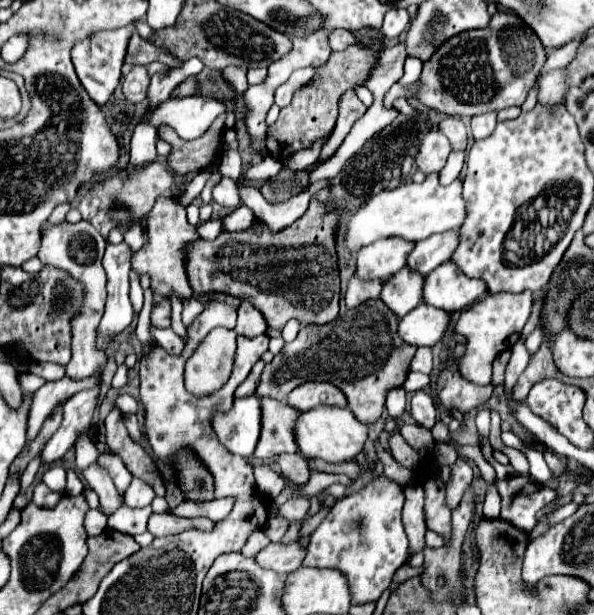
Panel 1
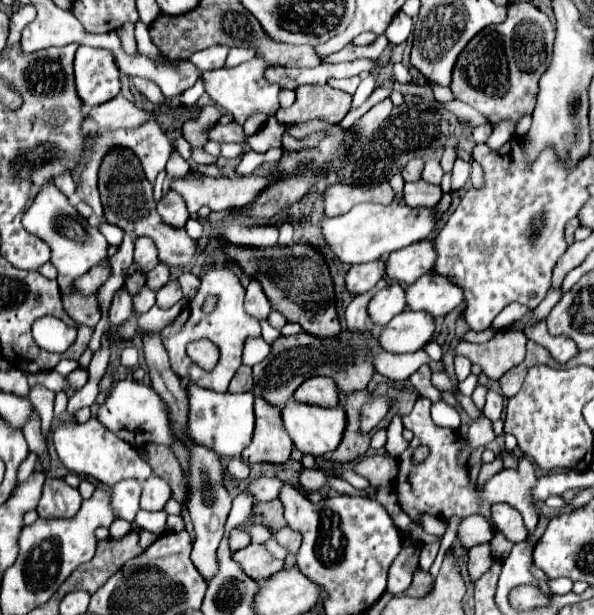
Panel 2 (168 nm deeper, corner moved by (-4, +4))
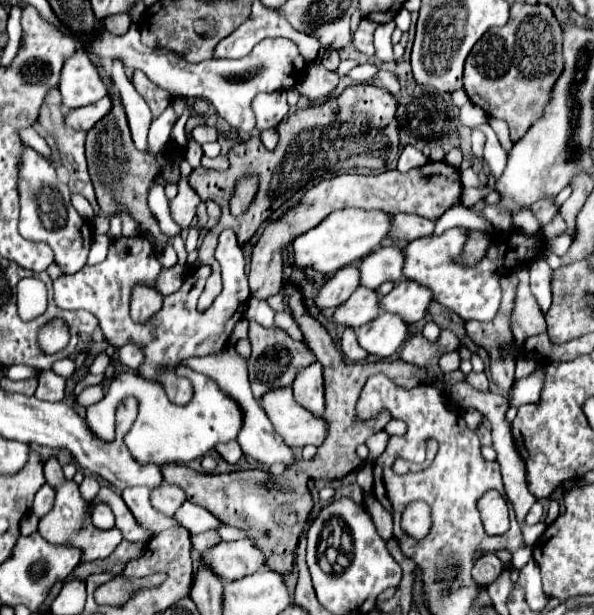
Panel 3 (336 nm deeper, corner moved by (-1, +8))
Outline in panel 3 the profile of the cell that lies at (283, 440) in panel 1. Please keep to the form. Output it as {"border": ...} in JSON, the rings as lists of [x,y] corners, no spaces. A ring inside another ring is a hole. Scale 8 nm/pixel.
{"border":[[[227,442],[227,444],[219,444],[215,446],[215,450],[221,454],[221,458],[229,464],[237,464],[237,460],[241,458],[241,448],[237,442]]]}

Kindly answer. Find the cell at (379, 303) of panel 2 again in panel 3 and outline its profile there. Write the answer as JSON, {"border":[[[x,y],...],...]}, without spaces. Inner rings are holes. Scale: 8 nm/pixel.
{"border":[[[357,288],[347,302],[343,302],[335,314],[333,320],[341,328],[359,328],[367,322],[371,322],[379,314],[379,298],[377,292]]]}

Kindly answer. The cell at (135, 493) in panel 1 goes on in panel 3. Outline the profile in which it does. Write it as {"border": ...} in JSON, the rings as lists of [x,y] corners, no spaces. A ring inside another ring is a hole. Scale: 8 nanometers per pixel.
{"border":[[[165,482],[151,492],[151,504],[167,516],[173,516],[185,500],[187,496],[183,490],[179,490],[179,486],[171,486]]]}

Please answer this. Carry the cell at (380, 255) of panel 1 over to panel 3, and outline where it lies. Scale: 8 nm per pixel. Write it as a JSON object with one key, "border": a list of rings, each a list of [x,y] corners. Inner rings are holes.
{"border":[[[345,266],[325,280],[325,284],[319,288],[315,296],[315,306],[321,310],[337,308],[357,290],[357,286],[359,286],[359,270],[355,266]]]}

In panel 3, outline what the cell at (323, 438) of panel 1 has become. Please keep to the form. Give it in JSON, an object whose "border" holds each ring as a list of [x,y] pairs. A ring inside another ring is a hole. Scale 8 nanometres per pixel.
{"border":[[[291,386],[279,390],[269,390],[261,398],[261,406],[269,416],[275,432],[291,448],[303,448],[307,444],[321,446],[327,434],[327,424],[323,418],[315,418],[303,406],[293,400]]]}

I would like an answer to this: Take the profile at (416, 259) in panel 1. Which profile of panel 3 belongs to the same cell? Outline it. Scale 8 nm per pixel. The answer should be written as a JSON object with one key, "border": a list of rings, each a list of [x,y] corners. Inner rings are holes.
{"border":[[[383,246],[371,252],[359,264],[359,286],[377,290],[383,282],[399,282],[403,270],[403,252],[397,246]]]}

